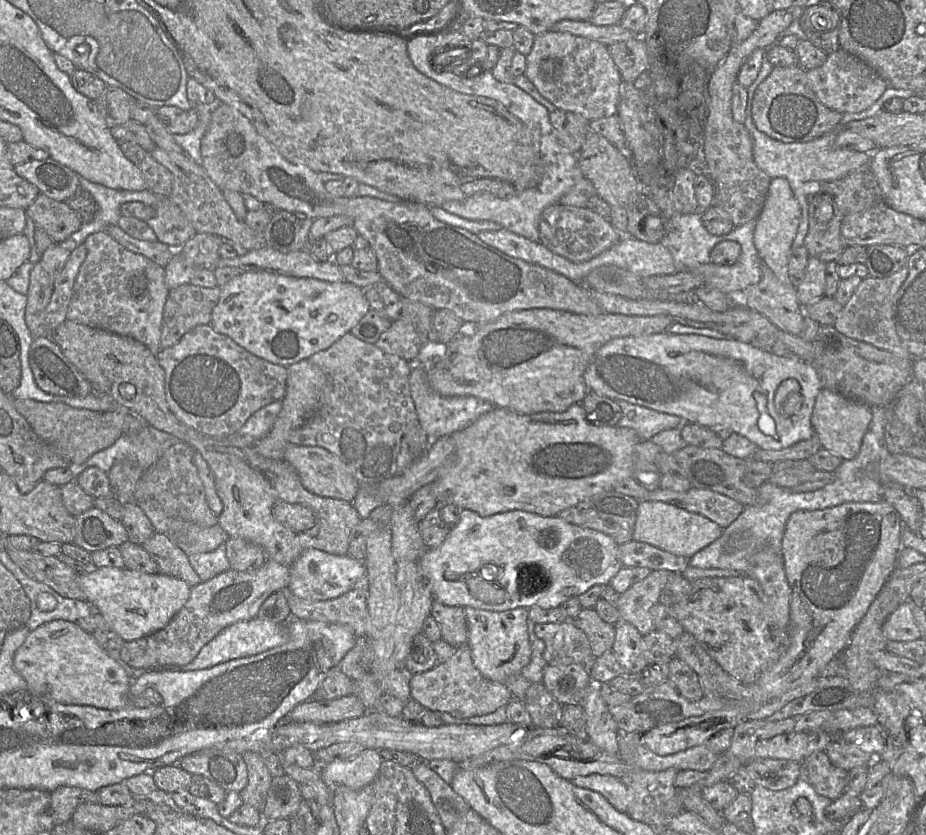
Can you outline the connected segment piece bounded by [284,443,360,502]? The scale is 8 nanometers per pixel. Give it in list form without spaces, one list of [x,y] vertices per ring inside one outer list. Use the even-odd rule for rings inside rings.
[[[289,443],[284,452],[284,460],[298,473],[303,486],[313,494],[352,502],[360,484],[347,471],[341,460],[319,446],[302,446]]]

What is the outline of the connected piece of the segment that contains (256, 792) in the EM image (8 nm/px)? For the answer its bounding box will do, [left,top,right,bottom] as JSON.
[239,752,273,813]

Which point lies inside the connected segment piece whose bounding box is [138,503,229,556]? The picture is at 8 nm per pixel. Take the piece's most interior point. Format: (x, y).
(192, 539)

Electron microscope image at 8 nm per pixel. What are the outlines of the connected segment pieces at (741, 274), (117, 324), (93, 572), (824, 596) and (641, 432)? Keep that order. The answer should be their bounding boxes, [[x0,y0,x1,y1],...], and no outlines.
[[680,220,762,294],[66,231,170,355],[78,568,192,642],[642,499,902,756],[613,400,684,441]]

